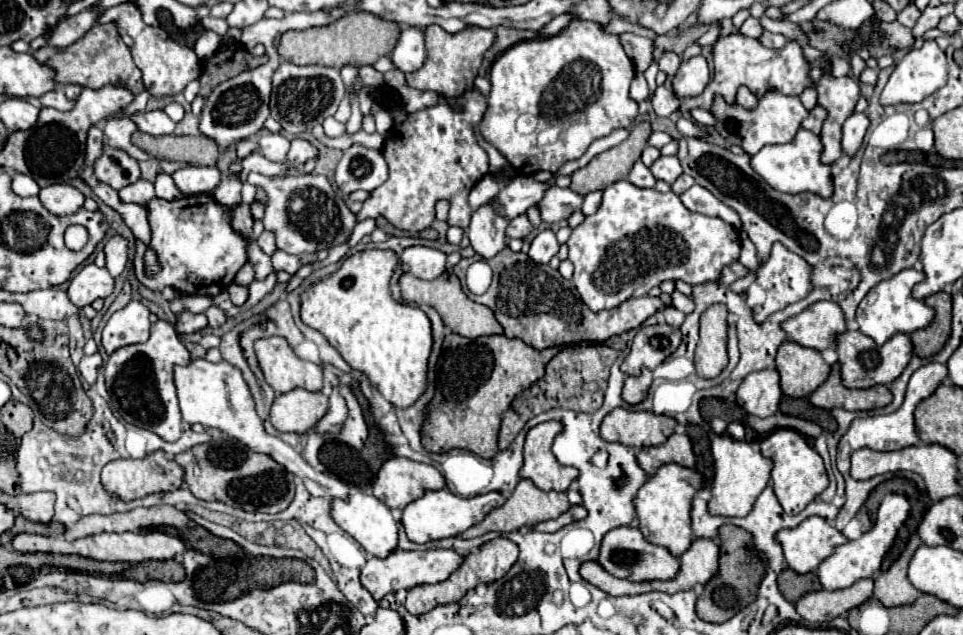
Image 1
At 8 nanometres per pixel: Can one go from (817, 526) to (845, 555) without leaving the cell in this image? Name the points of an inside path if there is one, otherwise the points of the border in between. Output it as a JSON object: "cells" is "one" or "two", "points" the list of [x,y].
{"cells":"two","points":[[815,573],[819,565],[833,555],[836,548],[850,541]]}

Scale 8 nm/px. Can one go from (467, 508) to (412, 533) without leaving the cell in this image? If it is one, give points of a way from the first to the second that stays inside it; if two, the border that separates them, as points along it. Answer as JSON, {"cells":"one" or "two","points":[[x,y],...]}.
{"cells":"one","points":[[438,524]]}

